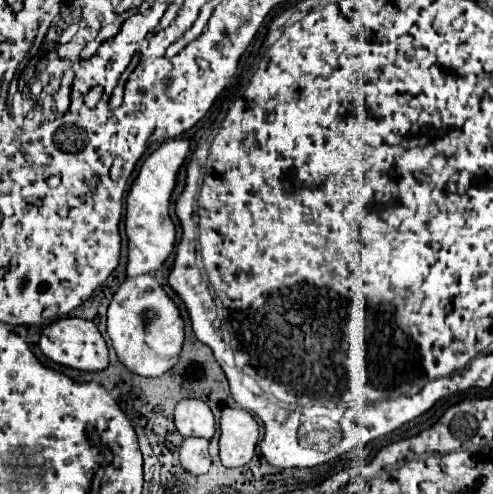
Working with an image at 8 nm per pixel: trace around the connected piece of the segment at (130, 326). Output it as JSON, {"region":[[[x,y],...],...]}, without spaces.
{"region":[[[154,276],[126,278],[108,306],[108,336],[118,360],[134,374],[158,378],[178,364],[184,342],[184,322],[176,304]]]}

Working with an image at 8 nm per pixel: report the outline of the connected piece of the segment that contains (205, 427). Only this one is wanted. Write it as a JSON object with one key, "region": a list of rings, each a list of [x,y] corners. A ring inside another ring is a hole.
{"region":[[[190,398],[178,402],[174,410],[174,424],[184,438],[198,436],[206,440],[214,436],[214,426],[216,426],[208,404],[202,400],[190,400]]]}

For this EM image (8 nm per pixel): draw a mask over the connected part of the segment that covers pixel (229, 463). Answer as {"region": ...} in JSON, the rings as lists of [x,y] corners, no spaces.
{"region":[[[224,408],[220,416],[220,430],[220,462],[226,468],[248,464],[260,436],[254,416],[240,408]]]}

